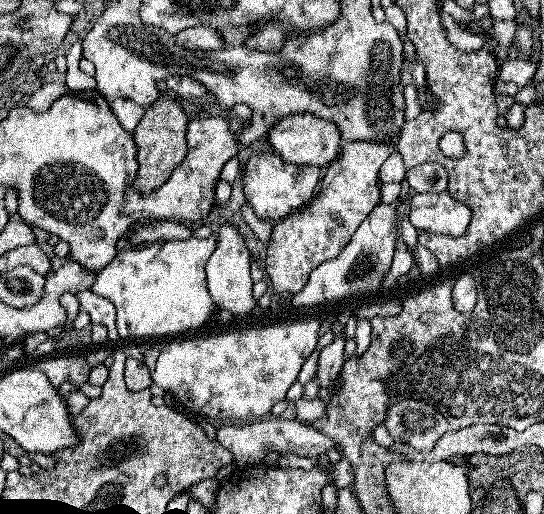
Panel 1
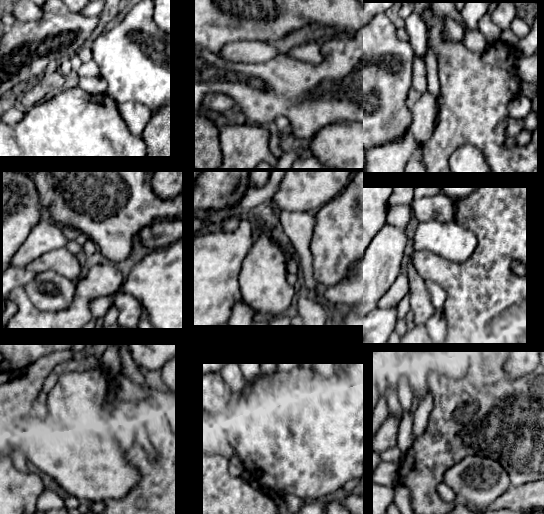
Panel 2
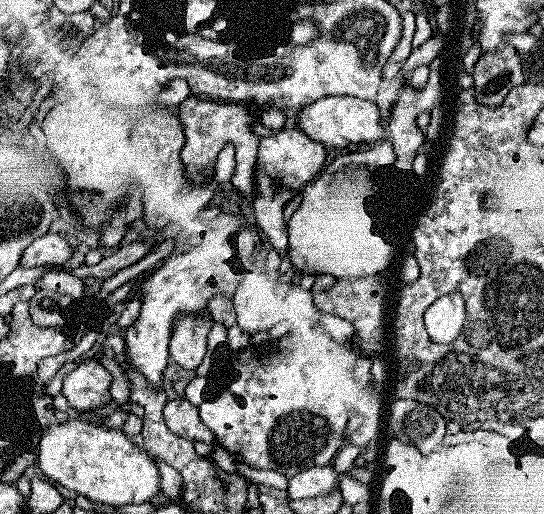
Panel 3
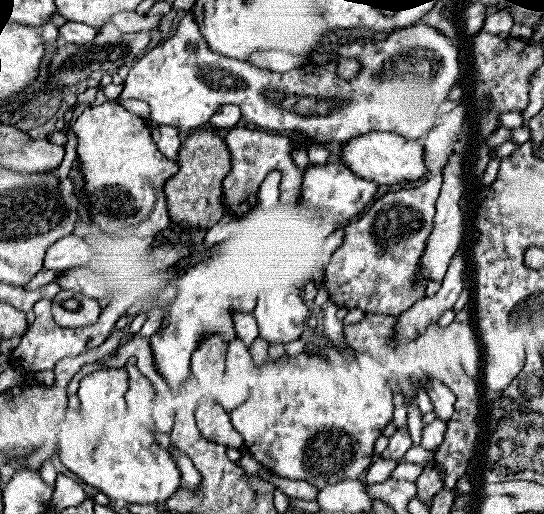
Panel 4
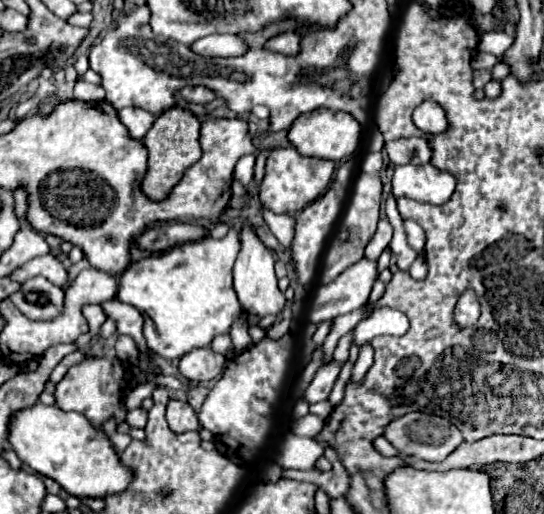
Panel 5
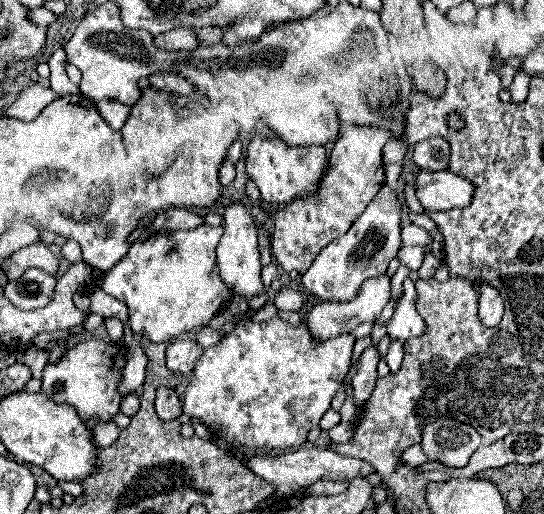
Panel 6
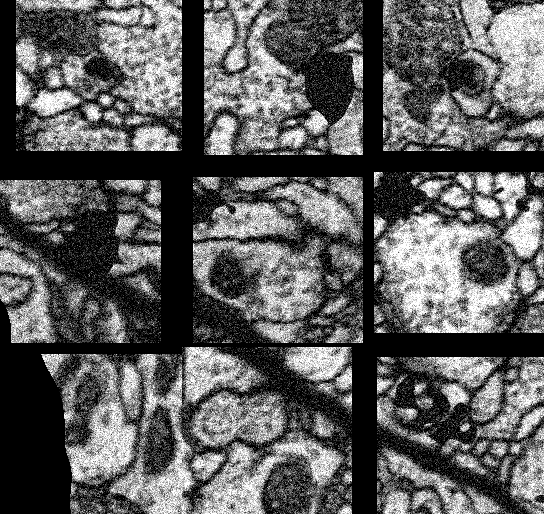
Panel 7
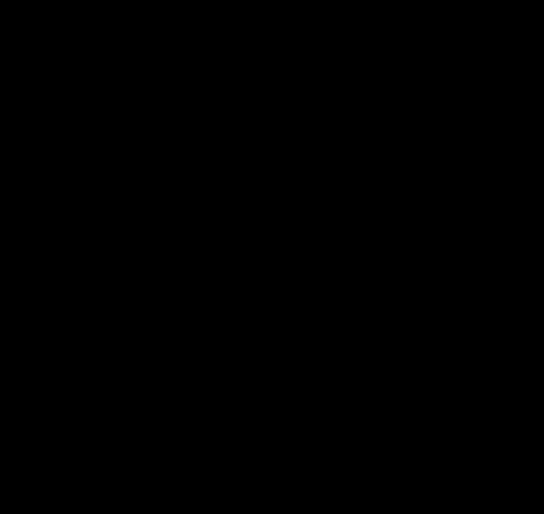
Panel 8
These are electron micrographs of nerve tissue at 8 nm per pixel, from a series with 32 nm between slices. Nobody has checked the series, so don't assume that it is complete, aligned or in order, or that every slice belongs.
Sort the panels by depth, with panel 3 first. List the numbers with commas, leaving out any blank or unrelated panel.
3, 4, 7, 2, 5, 1, 6

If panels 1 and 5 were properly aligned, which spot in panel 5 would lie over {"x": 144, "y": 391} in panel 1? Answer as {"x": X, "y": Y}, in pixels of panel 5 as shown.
{"x": 189, "y": 433}

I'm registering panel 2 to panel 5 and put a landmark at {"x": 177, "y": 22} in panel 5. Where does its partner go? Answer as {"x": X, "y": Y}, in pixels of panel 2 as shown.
{"x": 203, "y": 27}

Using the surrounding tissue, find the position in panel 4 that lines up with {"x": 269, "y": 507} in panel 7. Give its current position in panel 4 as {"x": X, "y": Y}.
{"x": 107, "y": 184}

